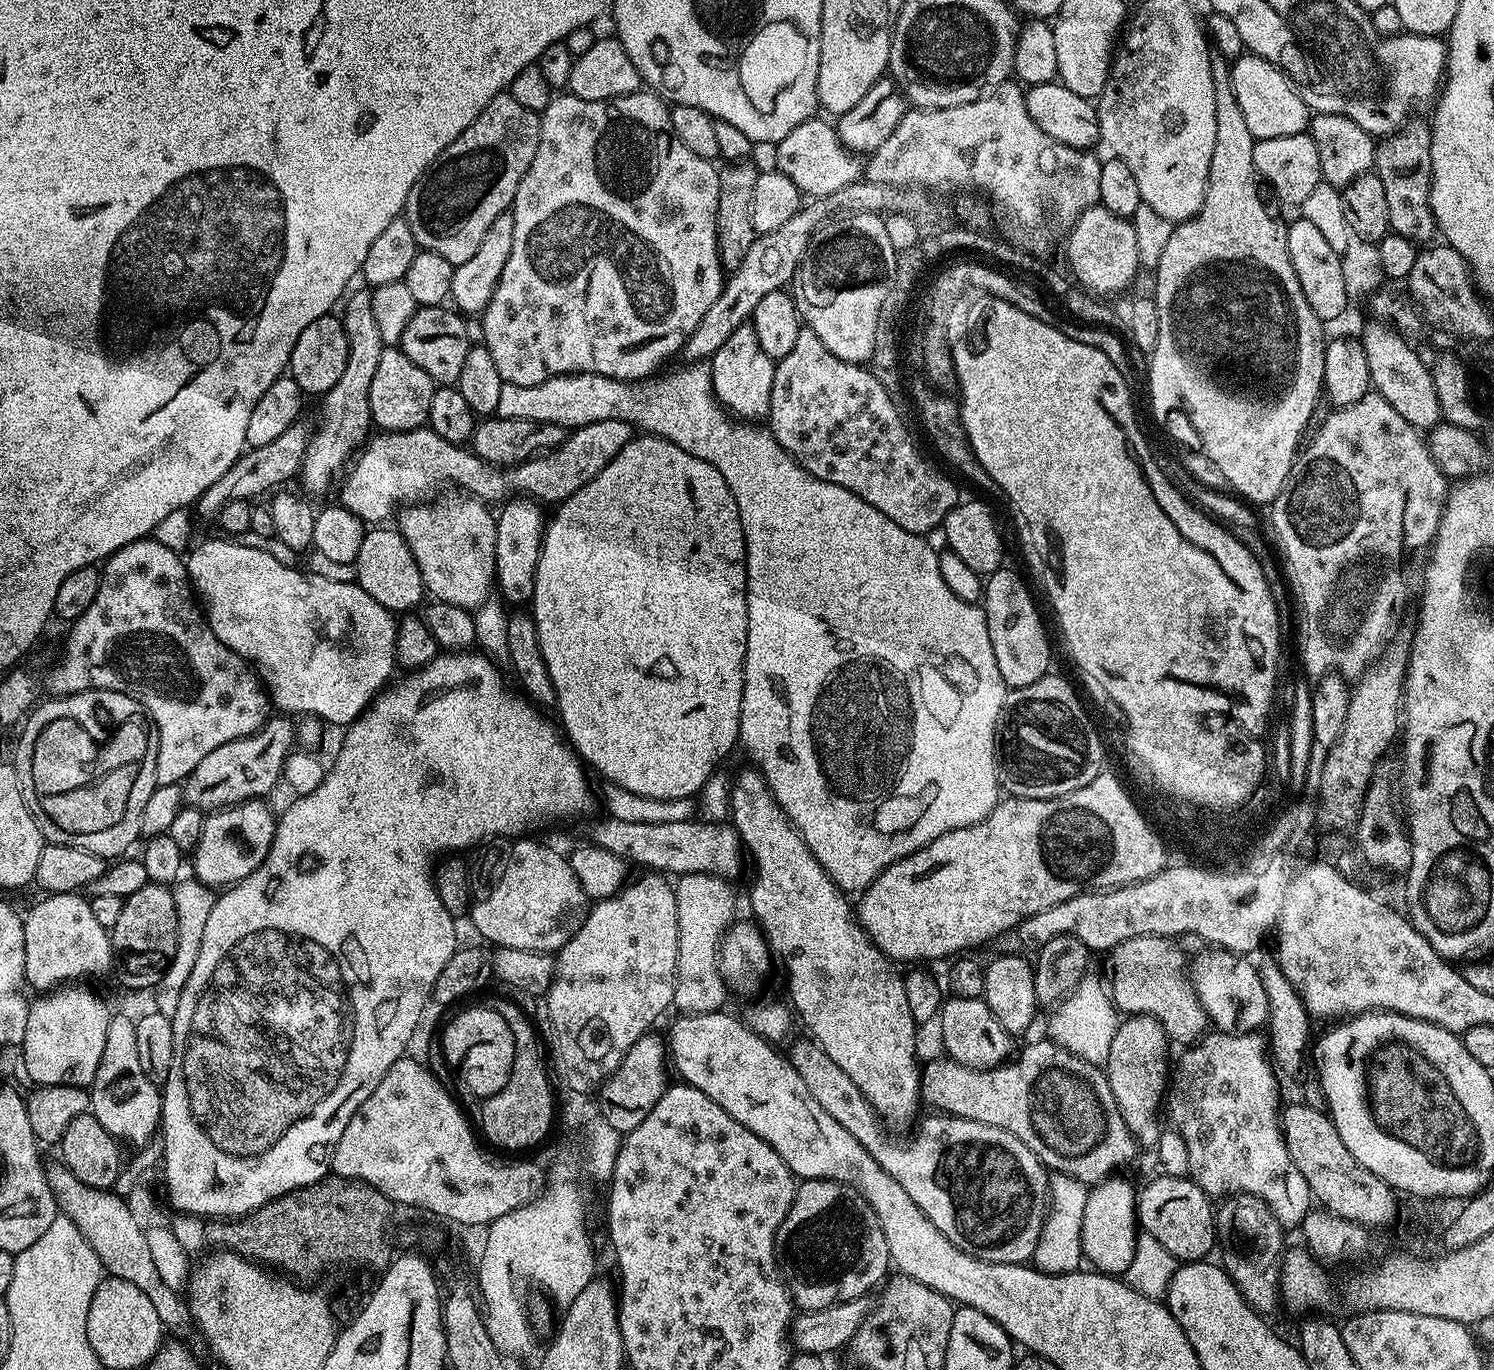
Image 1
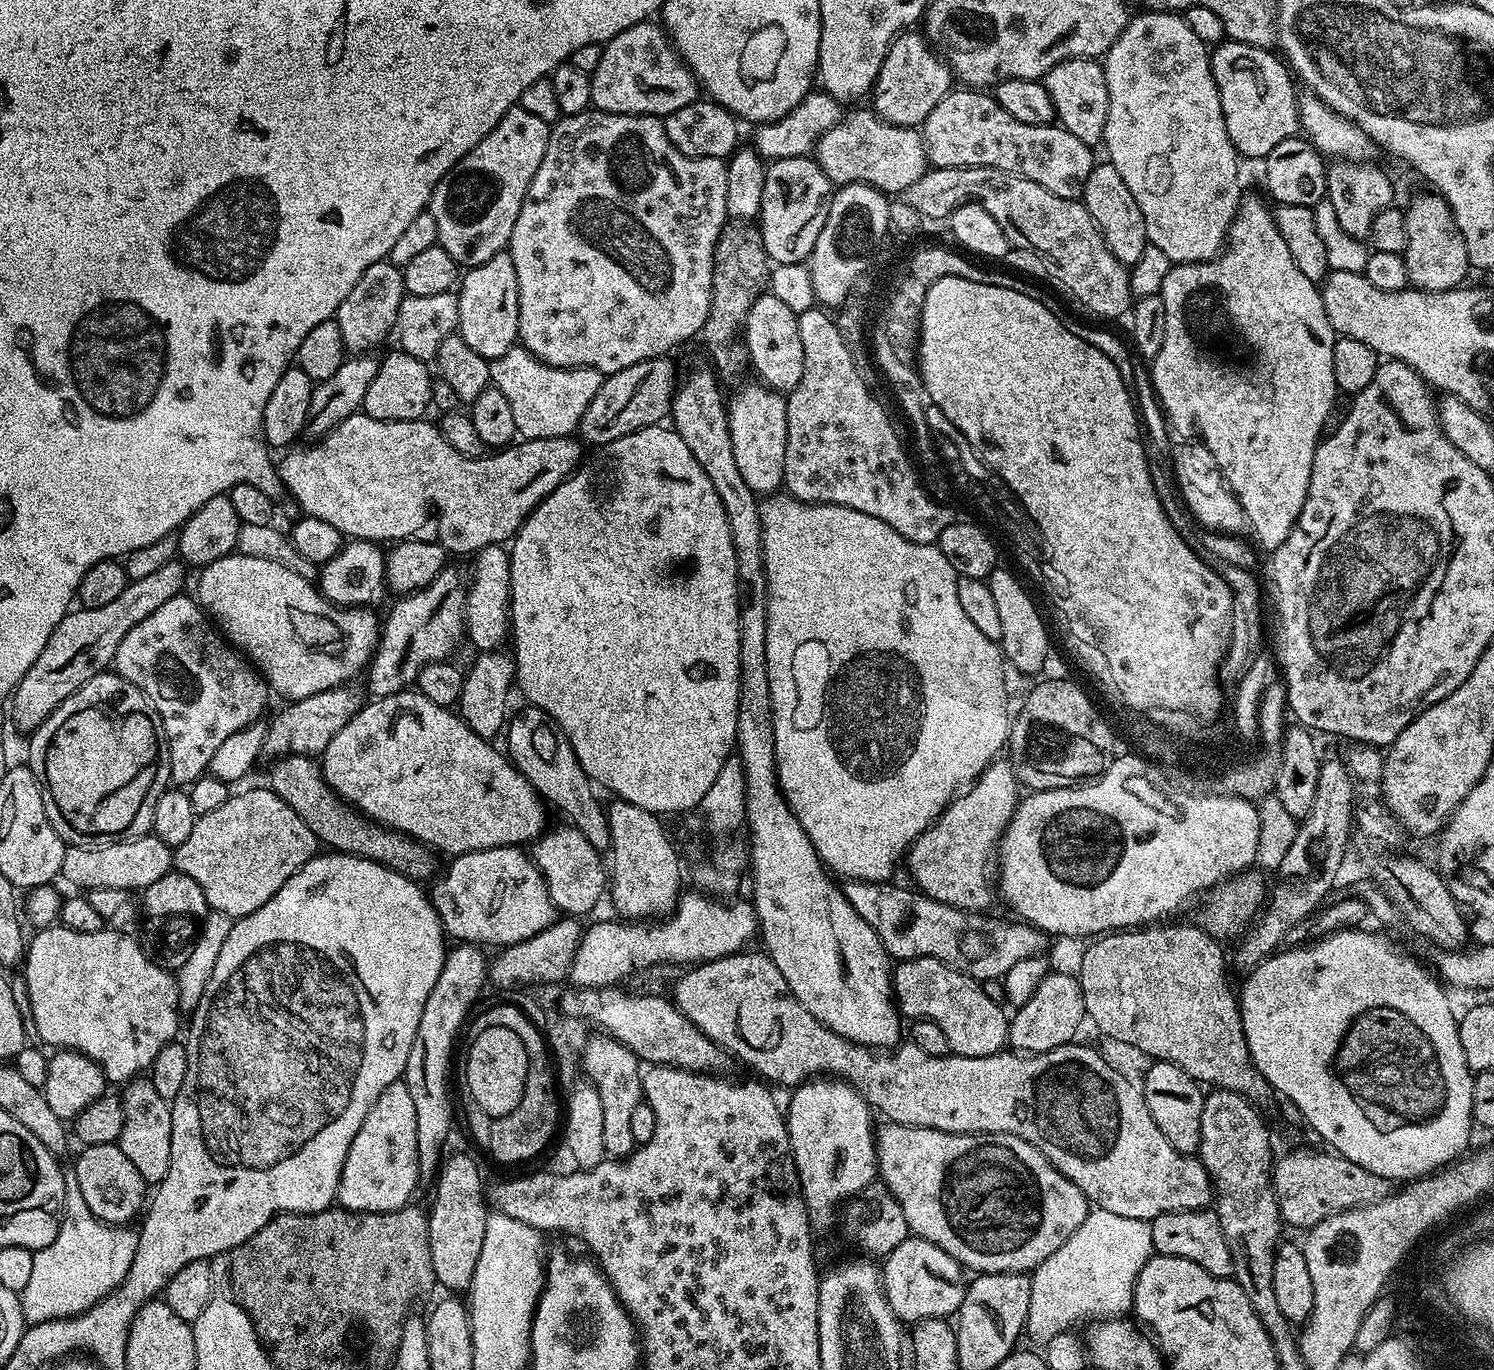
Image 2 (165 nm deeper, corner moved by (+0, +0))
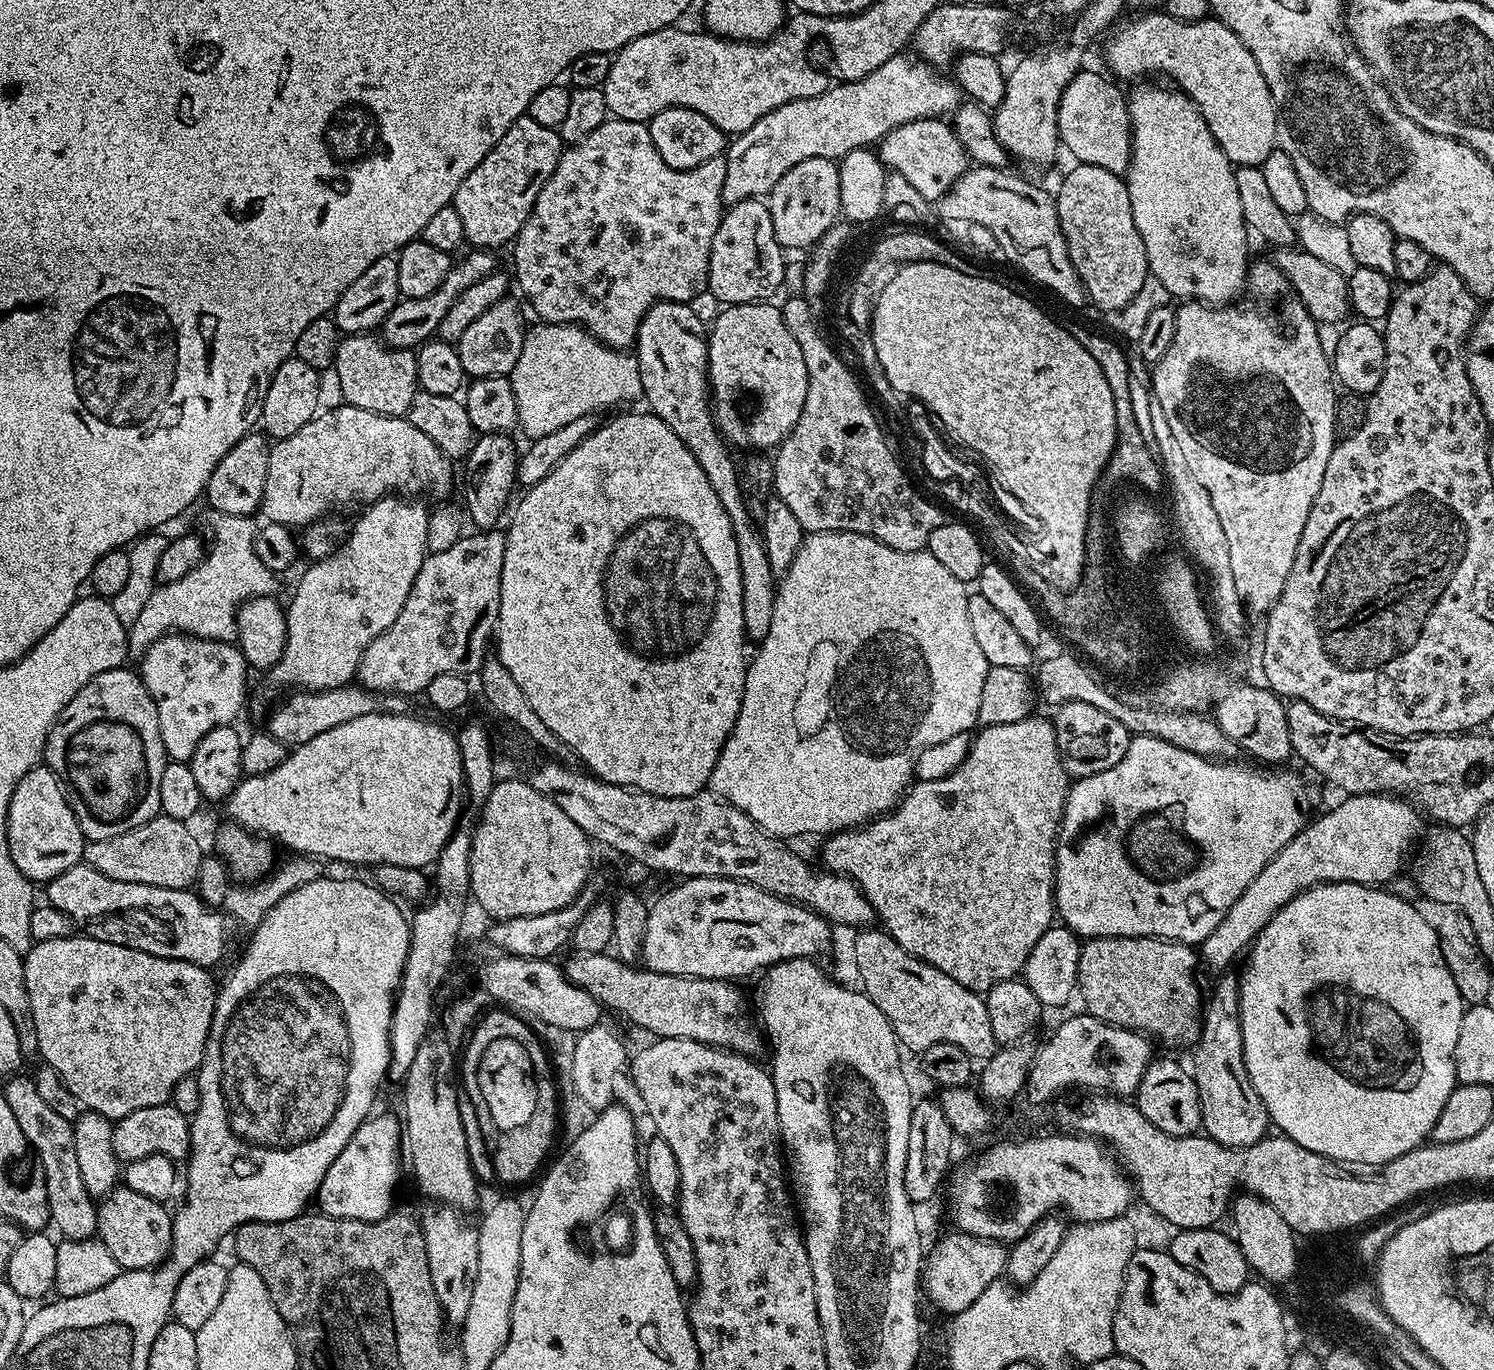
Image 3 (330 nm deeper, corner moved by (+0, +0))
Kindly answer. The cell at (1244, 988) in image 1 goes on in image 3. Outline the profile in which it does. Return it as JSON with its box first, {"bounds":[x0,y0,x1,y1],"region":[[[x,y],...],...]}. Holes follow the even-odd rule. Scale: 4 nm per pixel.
{"bounds":[1239,884,1466,1166],"region":[[[1318,884],[1315,888],[1303,889],[1283,910],[1274,914],[1272,921],[1252,941],[1251,952],[1248,965],[1244,972],[1239,973],[1244,1061],[1250,1082],[1254,1082],[1254,1090],[1258,1090],[1258,1098],[1262,1098],[1266,1106],[1269,1121],[1275,1127],[1277,1124],[1283,1135],[1298,1142],[1298,1146],[1306,1146],[1306,1150],[1314,1150],[1348,1166],[1383,1166],[1421,1147],[1431,1137],[1434,1122],[1438,1122],[1446,1098],[1450,1098],[1458,1083],[1454,1070],[1454,1046],[1458,1042],[1458,1026],[1462,1026],[1466,1003],[1459,996],[1457,983],[1443,962],[1435,931],[1414,910],[1412,903],[1400,896],[1391,896],[1380,886]]]}

